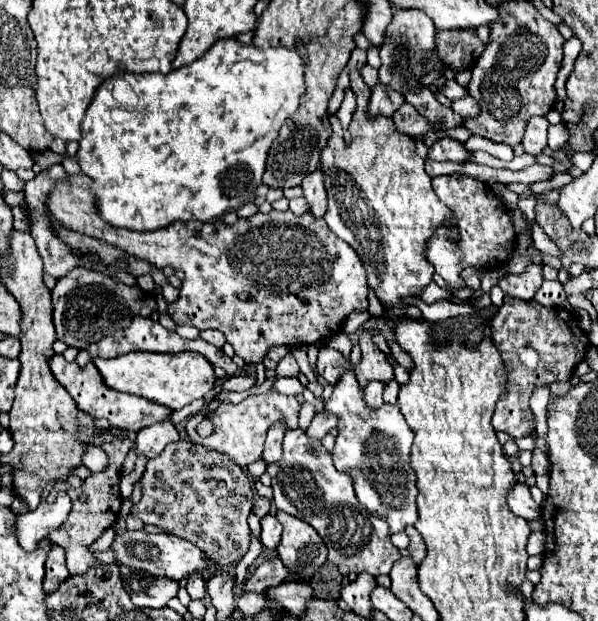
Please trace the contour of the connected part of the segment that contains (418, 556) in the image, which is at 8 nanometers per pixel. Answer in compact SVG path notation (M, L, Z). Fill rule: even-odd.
M406 526L406 534L408 534L408 538L410 538L408 550L410 550L410 554L412 554L412 560L414 560L416 564L420 564L420 562L426 558L426 542L424 542L424 538L420 536L420 532L418 532L414 526Z

